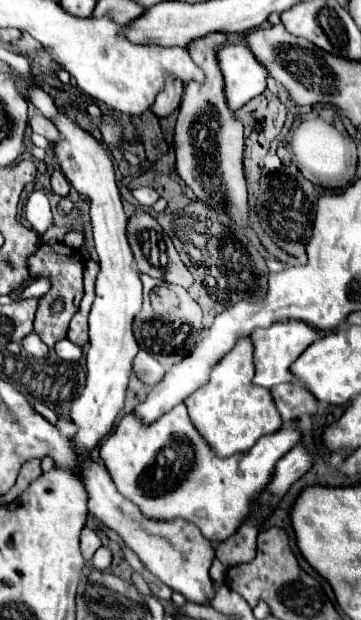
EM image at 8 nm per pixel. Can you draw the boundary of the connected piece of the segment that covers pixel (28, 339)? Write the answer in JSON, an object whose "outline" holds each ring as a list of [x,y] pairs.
{"outline":[[[32,333],[32,335],[26,335],[22,339],[22,347],[32,355],[32,357],[46,357],[48,355],[48,347],[42,343],[42,339]]]}

